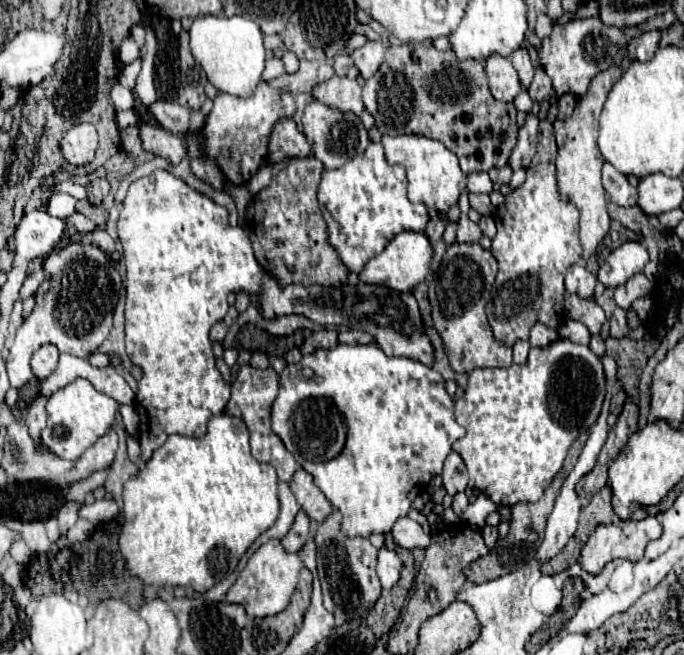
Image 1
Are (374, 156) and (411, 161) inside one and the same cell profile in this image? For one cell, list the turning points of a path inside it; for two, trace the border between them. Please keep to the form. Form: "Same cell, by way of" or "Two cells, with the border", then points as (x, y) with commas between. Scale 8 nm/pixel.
Two cells, with the border (381, 143), (385, 151), (387, 162), (392, 165), (401, 165), (406, 170), (406, 177), (408, 180), (408, 199), (413, 204), (421, 203), (430, 209)

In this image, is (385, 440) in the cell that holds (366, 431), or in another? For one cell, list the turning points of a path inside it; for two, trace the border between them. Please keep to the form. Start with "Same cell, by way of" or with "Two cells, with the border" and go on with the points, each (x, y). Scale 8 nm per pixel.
Same cell, by way of (373, 438)

